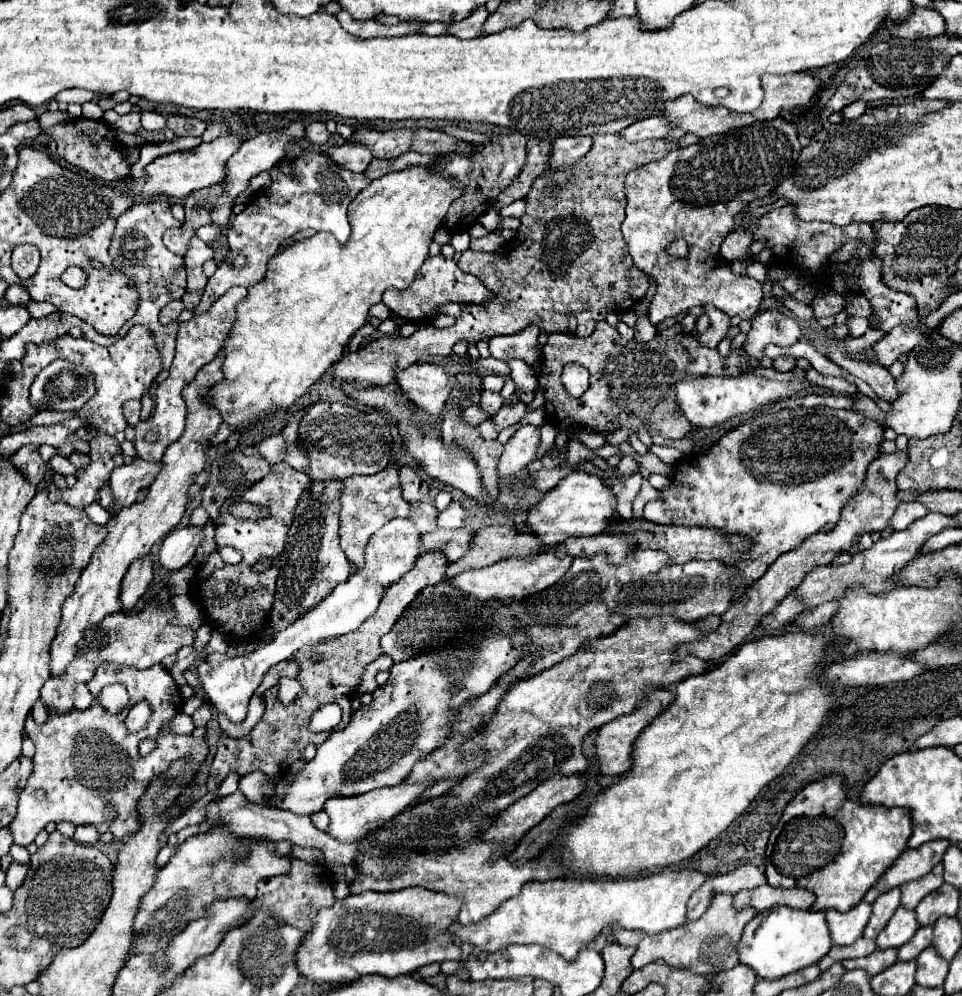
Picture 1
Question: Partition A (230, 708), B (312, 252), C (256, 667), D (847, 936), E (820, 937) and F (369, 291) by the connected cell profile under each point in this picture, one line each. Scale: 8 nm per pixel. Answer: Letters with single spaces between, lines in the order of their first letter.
A C
B F
D
E

